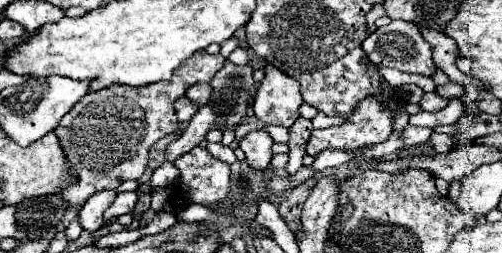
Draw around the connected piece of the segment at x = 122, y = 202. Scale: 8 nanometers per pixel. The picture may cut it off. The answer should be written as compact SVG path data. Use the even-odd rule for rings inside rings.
M122 192L116 196L116 200L112 202L112 206L104 212L104 224L110 224L112 218L118 218L122 214L128 214L130 210L134 210L136 204L136 192Z

